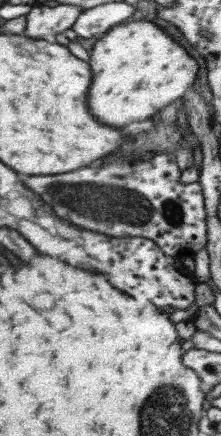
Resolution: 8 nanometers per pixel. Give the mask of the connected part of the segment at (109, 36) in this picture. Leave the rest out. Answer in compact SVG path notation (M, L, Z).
M126 20L109 28L90 50L92 82L88 110L98 122L126 126L142 122L170 102L176 102L192 86L198 64L170 35L151 21Z

